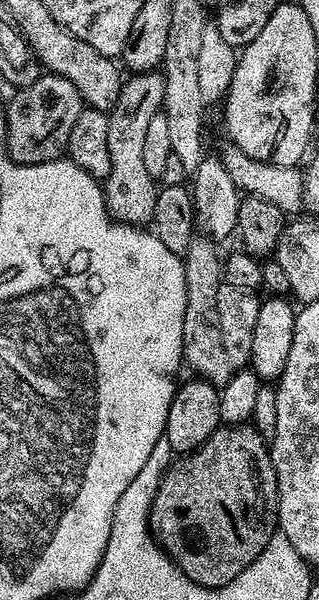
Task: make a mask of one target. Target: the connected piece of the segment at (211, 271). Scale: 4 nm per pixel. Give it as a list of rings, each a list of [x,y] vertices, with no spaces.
[[[197,235],[190,242],[184,273],[186,274],[186,314],[182,322],[183,363],[193,368],[199,379],[223,386],[230,382],[233,374],[232,361],[226,358],[226,349],[222,346],[222,330],[218,322],[218,290],[224,280],[222,256],[216,253],[217,245],[207,235]]]

